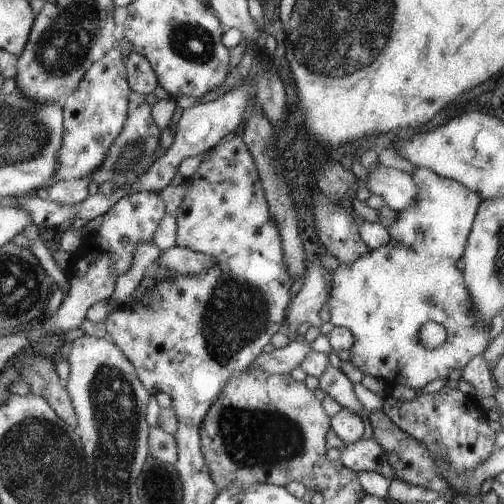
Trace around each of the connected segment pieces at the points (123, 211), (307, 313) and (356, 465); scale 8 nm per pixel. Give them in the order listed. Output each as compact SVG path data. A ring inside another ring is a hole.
M155 190L137 191L126 194L119 202L116 202L109 212L104 214L103 224L95 236L95 245L101 246L101 254L97 260L97 266L87 266L83 272L77 265L67 270L70 278L70 289L60 304L59 308L46 318L41 325L44 328L44 337L37 341L29 342L29 346L38 355L53 357L59 352L60 345L64 343L63 336L71 330L82 328L87 318L87 310L99 302L107 300L115 292L118 278L127 272L134 258L134 248L139 241L151 241L154 230L164 215L163 199Z
M317 259L307 264L306 267L307 272L303 285L286 308L286 317L283 319L281 330L285 335L291 336L297 330L297 326L303 322L316 327L322 324L317 312L328 298L329 288L326 286L327 282L323 274L329 270L321 268Z
M374 437L345 445L340 450L338 459L343 466L353 472L373 471L391 480L394 477L393 469L389 466L384 450Z

